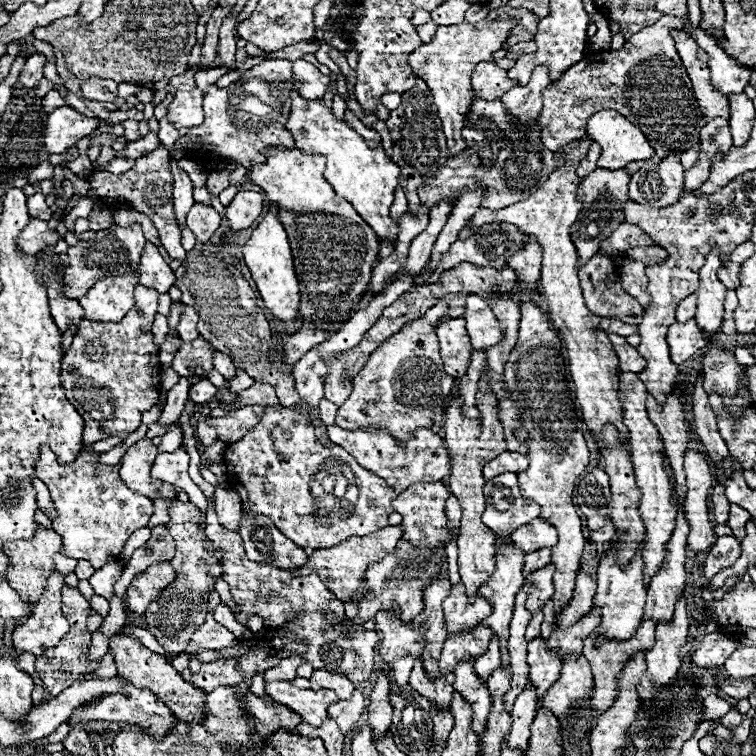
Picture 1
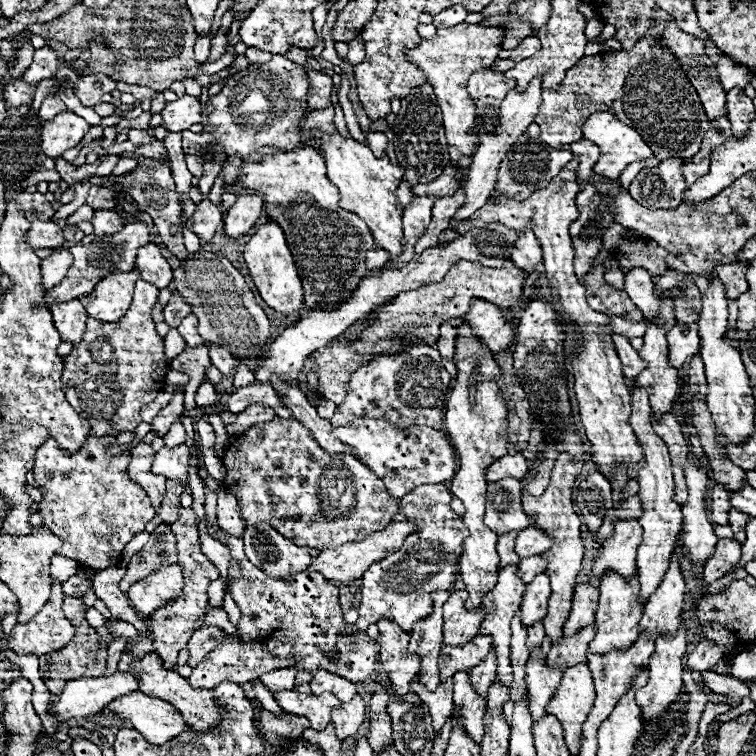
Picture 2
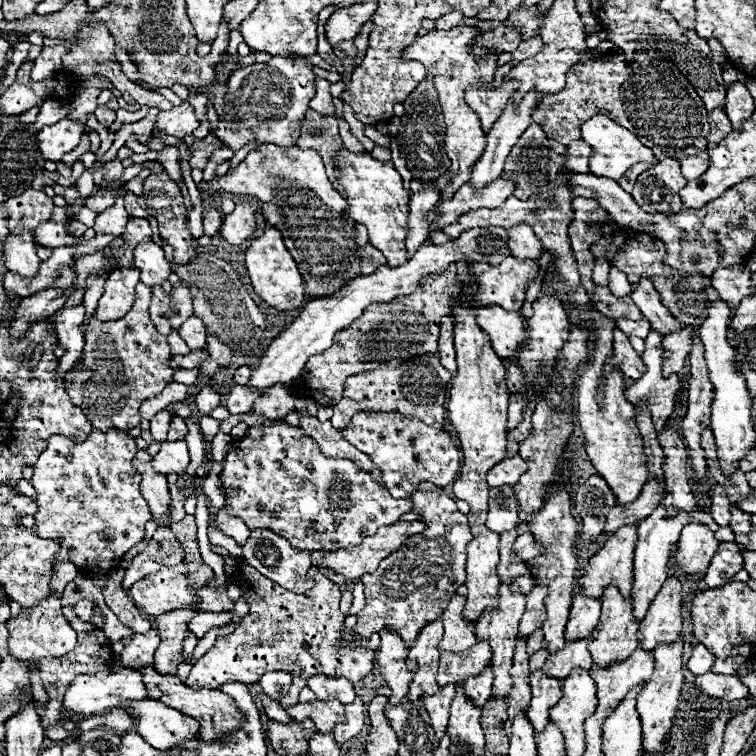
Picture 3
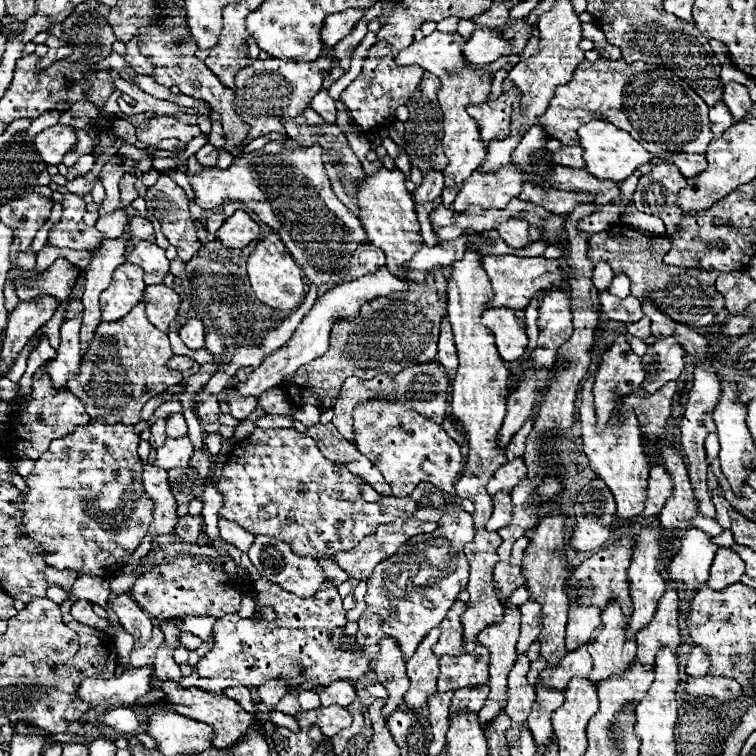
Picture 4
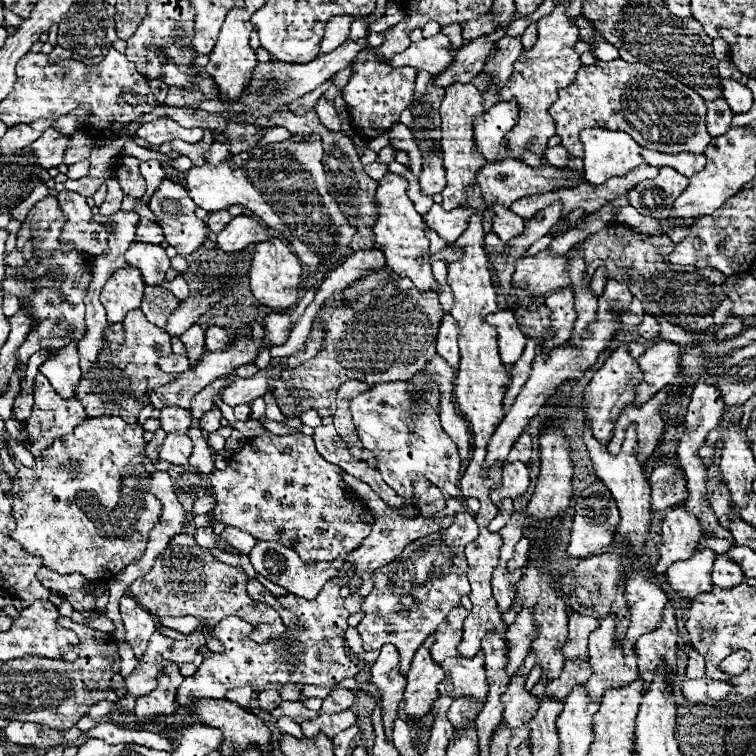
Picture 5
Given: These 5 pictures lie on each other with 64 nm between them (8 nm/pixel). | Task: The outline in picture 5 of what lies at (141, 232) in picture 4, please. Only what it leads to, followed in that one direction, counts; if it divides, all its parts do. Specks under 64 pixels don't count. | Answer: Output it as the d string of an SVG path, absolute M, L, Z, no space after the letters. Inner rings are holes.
M142 218L138 222L138 242L160 244L162 240L164 240L164 232L162 232L162 228L156 222L146 220L146 218Z

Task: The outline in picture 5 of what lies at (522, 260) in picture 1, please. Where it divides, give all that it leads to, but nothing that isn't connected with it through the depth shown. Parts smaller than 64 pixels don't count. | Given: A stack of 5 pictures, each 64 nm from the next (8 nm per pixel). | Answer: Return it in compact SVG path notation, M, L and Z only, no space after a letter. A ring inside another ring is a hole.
M490 204L490 210L494 212L492 218L492 232L500 236L500 240L512 240L524 230L524 220L500 204ZM514 224L514 228L512 228Z

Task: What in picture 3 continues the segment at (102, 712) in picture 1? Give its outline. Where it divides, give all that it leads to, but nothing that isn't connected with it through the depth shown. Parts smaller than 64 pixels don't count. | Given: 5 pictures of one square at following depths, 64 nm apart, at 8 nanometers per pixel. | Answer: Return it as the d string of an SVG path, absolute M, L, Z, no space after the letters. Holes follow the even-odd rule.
M128 700L124 702L136 720L138 734L154 748L168 750L184 740L200 738L200 724L182 712L168 708L160 700Z

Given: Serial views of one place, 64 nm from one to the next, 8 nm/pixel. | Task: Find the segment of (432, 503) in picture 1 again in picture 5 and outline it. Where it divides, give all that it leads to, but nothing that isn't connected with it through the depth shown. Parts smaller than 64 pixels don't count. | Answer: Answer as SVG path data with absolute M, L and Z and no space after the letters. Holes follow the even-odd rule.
M460 512L450 528L414 540L392 564L374 572L374 588L362 604L364 618L356 626L366 652L380 650L384 644L394 644L400 652L400 674L408 676L412 656L420 644L436 632L438 624L444 622L452 608L460 606L460 598L470 594L464 548L468 542L476 540L476 536L478 524L474 516Z

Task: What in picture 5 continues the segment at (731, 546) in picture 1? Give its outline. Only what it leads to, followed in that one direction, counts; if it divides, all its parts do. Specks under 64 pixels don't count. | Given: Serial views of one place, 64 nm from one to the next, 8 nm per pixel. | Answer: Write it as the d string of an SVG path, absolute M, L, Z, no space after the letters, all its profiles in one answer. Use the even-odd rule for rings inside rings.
M716 556L714 570L712 570L712 584L718 588L734 588L736 584L744 582L744 574L740 566L726 556Z

